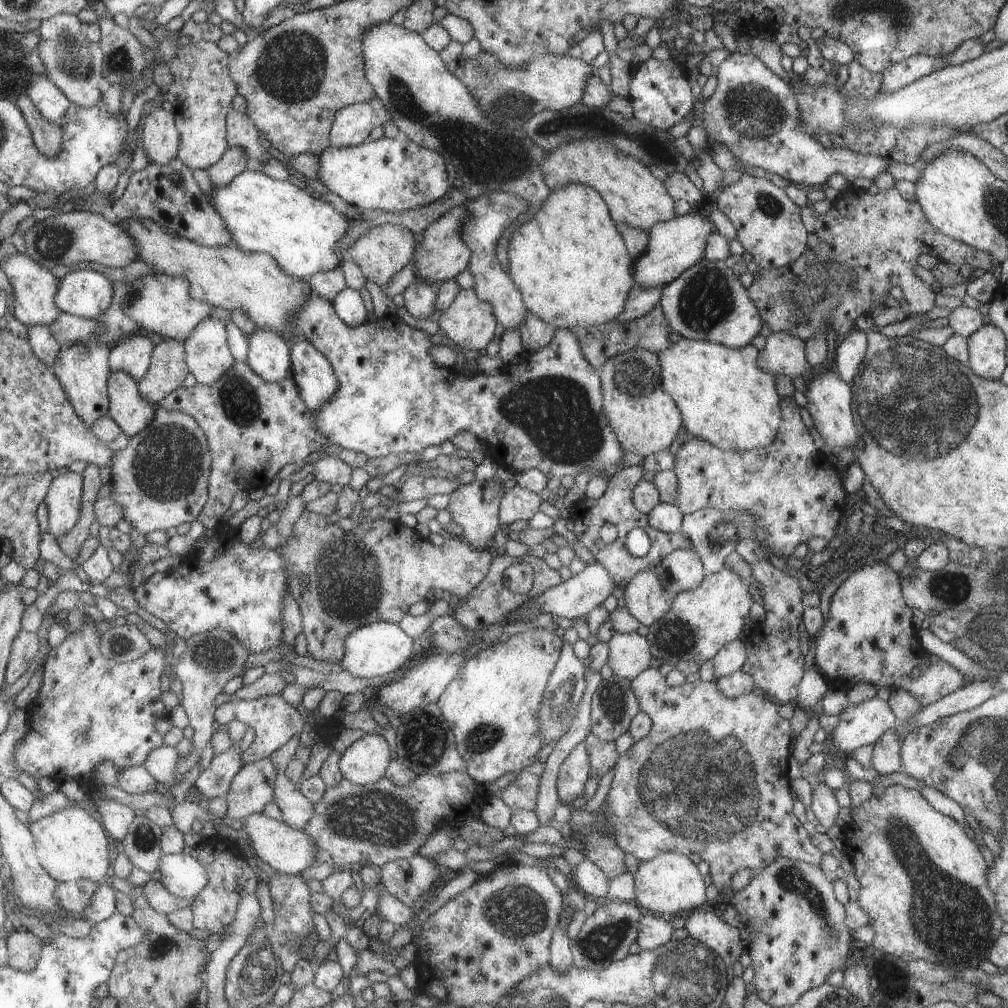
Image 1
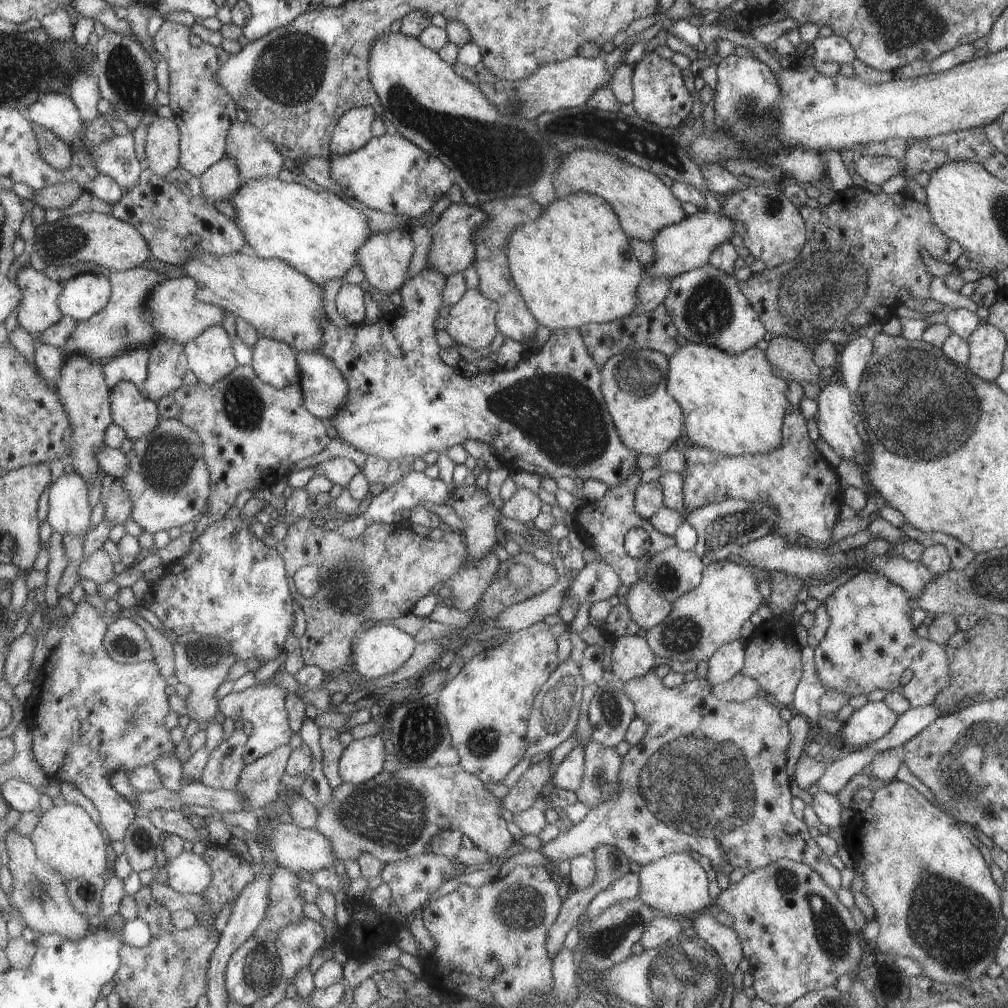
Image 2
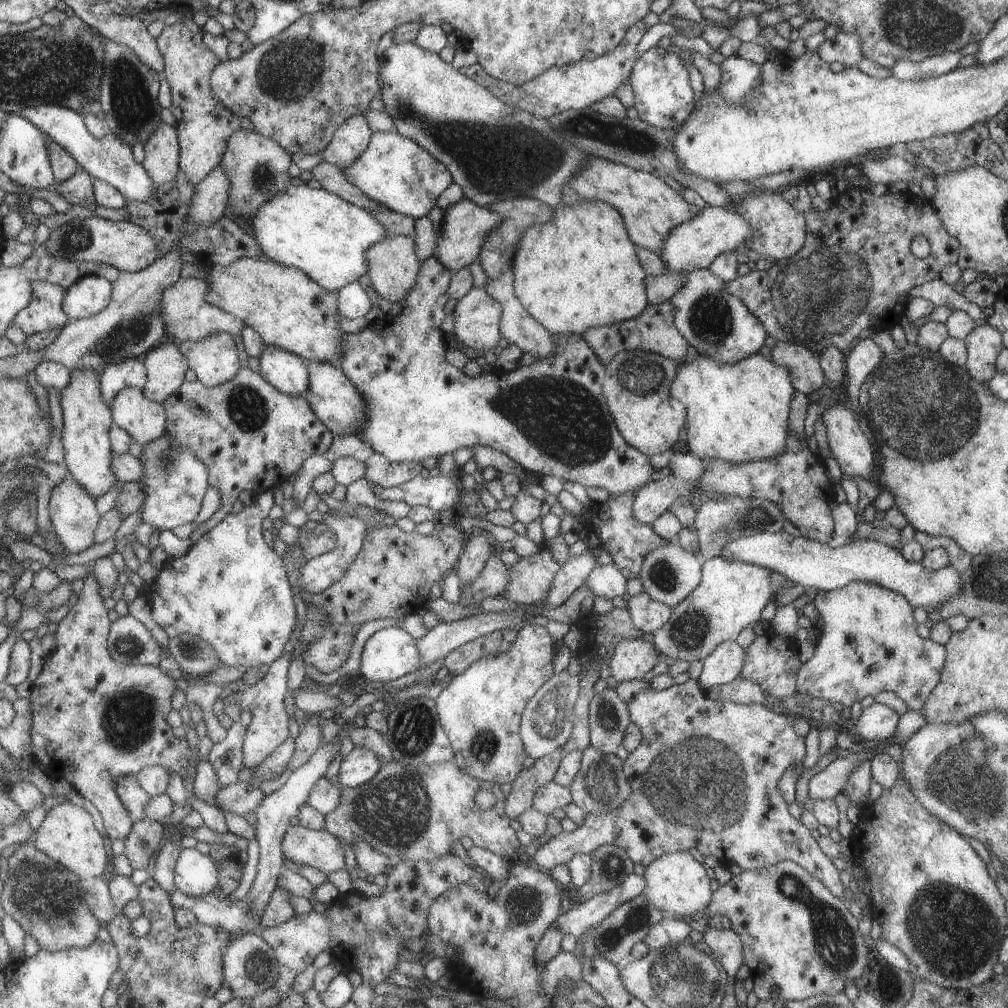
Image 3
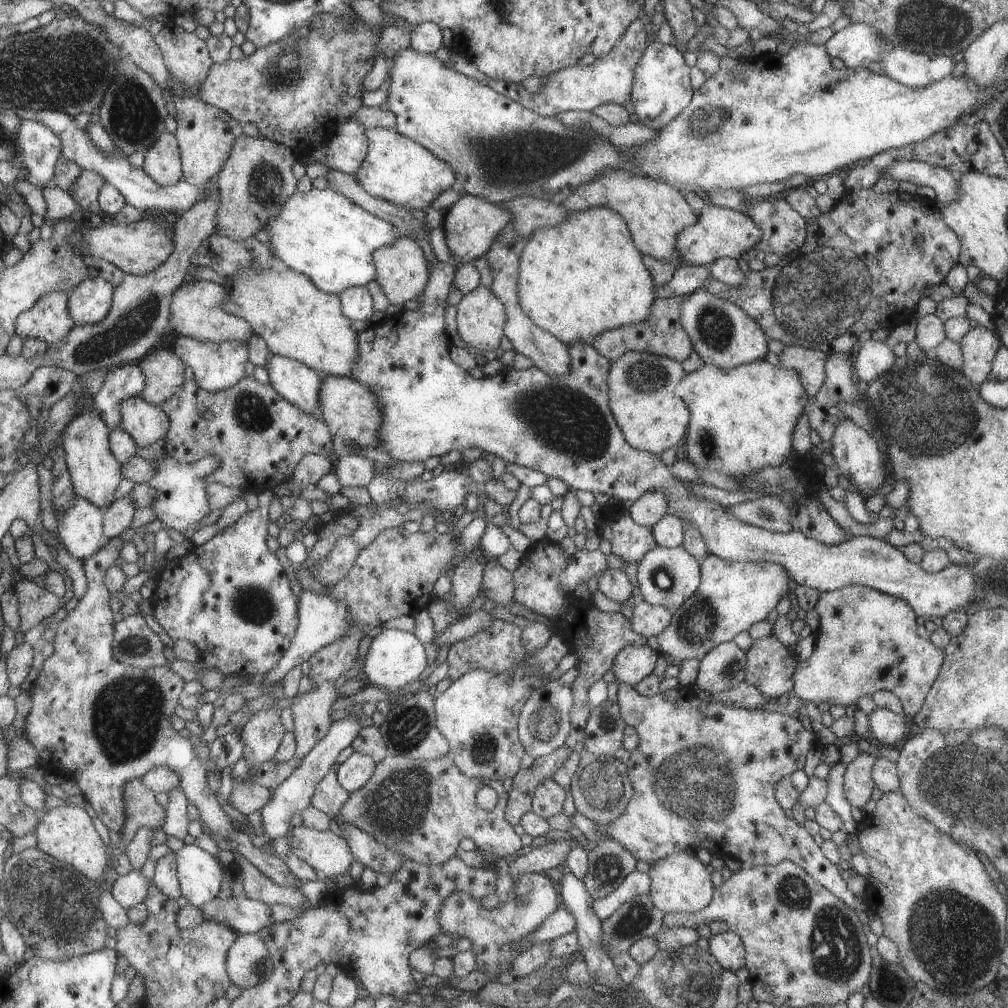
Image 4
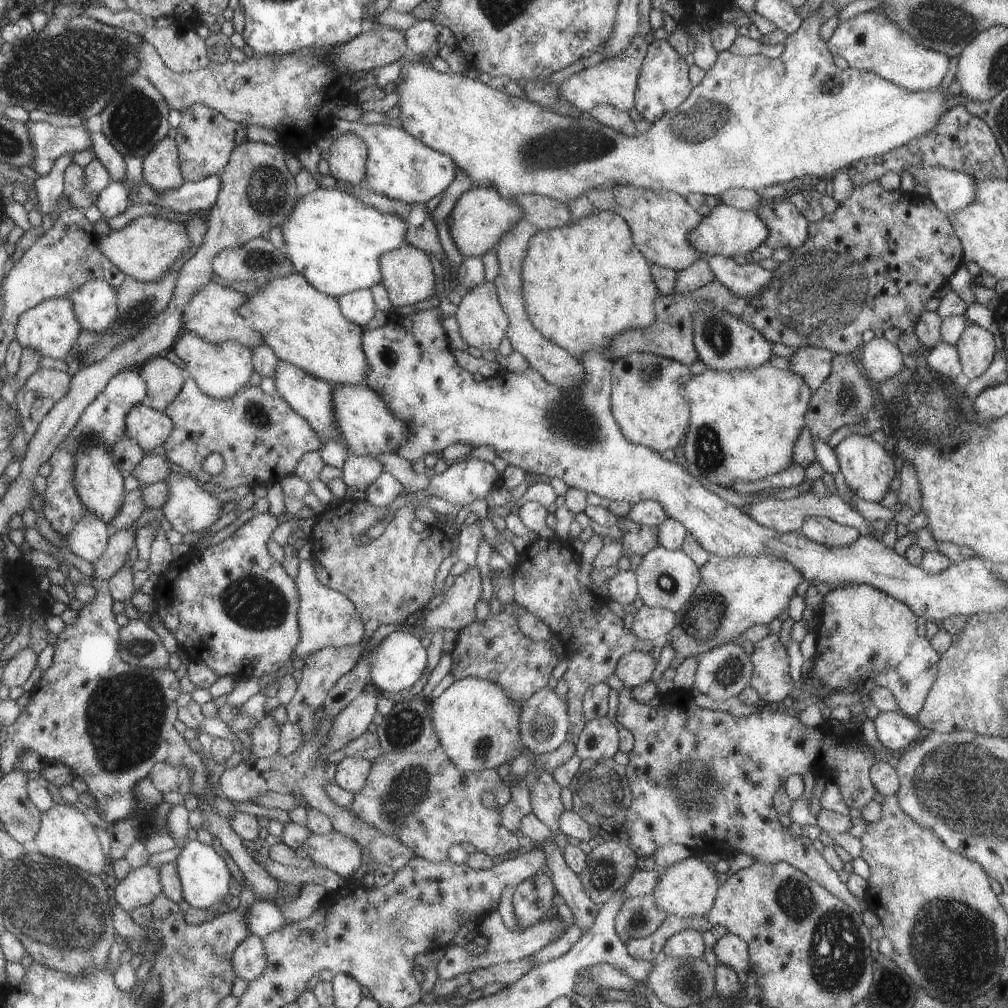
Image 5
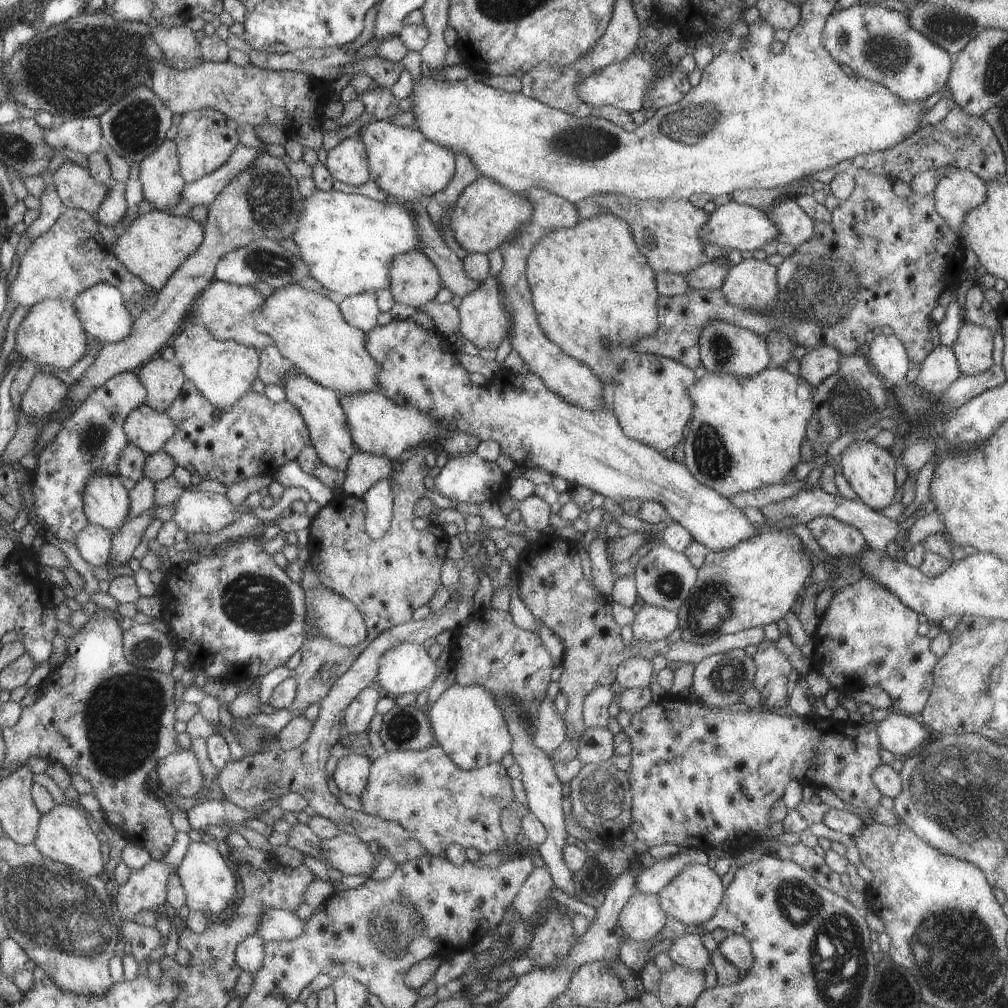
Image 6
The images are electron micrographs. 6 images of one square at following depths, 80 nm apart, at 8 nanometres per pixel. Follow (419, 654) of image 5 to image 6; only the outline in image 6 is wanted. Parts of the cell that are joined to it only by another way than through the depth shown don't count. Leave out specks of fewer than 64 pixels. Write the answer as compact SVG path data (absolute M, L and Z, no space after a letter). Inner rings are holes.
M399 642L387 650L379 660L379 668L377 670L376 682L389 694L393 694L395 698L402 694L421 695L421 690L429 686L429 682L435 676L435 664L431 662L431 658L427 656L428 650L419 644L409 644L409 642Z

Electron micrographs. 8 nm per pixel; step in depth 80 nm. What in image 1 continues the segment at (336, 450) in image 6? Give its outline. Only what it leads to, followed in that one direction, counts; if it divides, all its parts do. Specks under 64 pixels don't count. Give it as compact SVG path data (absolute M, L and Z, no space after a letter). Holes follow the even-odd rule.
M255 330L247 337L244 361L264 381L279 381L290 372L290 345L279 334Z

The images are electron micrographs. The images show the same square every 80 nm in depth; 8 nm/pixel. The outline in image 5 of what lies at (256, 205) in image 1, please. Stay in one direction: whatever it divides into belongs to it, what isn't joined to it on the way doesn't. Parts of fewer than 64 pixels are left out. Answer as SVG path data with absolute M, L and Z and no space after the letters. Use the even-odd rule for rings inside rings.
M317 187L313 192L301 196L295 202L295 208L291 216L287 216L287 222L281 226L284 240L284 254L291 258L295 273L301 274L304 279L318 292L338 298L355 290L369 289L381 284L383 276L379 270L379 256L383 252L402 248L406 245L406 225L401 216L393 216L387 212L379 212L363 200L357 200L350 193L340 192L335 187L325 189Z

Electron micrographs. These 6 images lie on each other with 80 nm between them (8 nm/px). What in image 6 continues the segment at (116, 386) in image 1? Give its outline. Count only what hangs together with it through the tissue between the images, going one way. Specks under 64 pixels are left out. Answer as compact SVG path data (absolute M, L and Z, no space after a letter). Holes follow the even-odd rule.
M144 404L127 418L124 429L130 443L148 456L160 452L175 435L175 422L166 414Z

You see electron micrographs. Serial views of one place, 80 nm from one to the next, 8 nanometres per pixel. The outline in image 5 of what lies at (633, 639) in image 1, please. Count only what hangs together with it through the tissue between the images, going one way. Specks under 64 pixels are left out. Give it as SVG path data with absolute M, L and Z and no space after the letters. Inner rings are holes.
M627 652L623 655L614 670L615 676L623 687L632 688L649 681L655 660L643 652Z

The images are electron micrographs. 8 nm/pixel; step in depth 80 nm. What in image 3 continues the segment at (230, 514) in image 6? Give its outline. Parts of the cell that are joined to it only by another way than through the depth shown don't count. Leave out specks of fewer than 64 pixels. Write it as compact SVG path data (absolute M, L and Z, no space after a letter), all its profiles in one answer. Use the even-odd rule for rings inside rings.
M169 432L142 448L139 458L144 466L144 475L138 483L143 487L146 497L141 510L141 520L162 531L171 531L181 524L193 522L201 512L207 492L207 465L190 446L180 445Z

